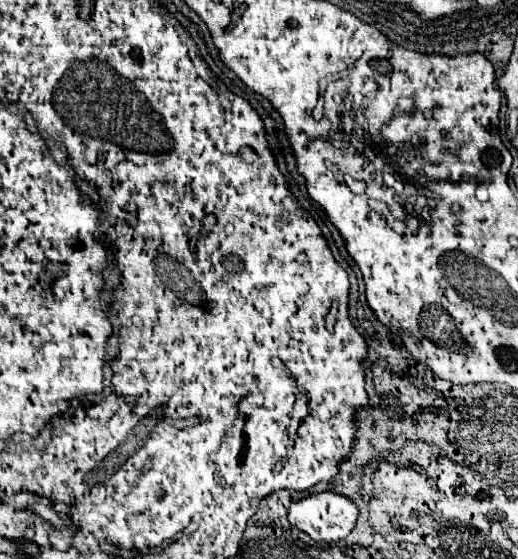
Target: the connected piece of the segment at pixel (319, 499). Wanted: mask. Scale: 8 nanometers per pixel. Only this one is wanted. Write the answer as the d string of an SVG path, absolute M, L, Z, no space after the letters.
M322 491L292 503L288 521L308 533L314 541L340 541L356 523L356 505L338 493Z

